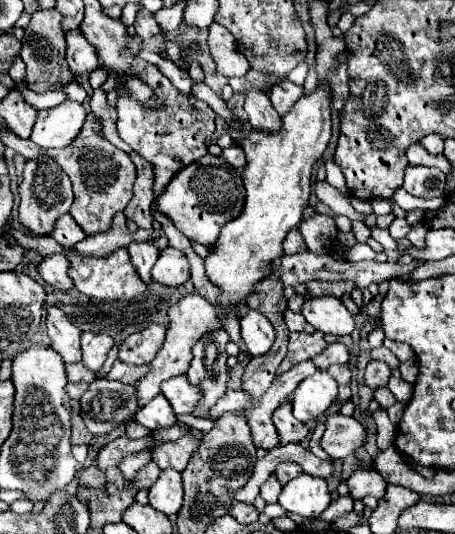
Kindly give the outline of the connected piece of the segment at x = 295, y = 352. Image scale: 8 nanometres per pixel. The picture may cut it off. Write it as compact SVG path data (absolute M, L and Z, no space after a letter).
M321 331L315 333L289 333L289 351L281 365L277 367L277 375L289 371L299 361L307 361L313 355L319 355L327 347L325 335Z

